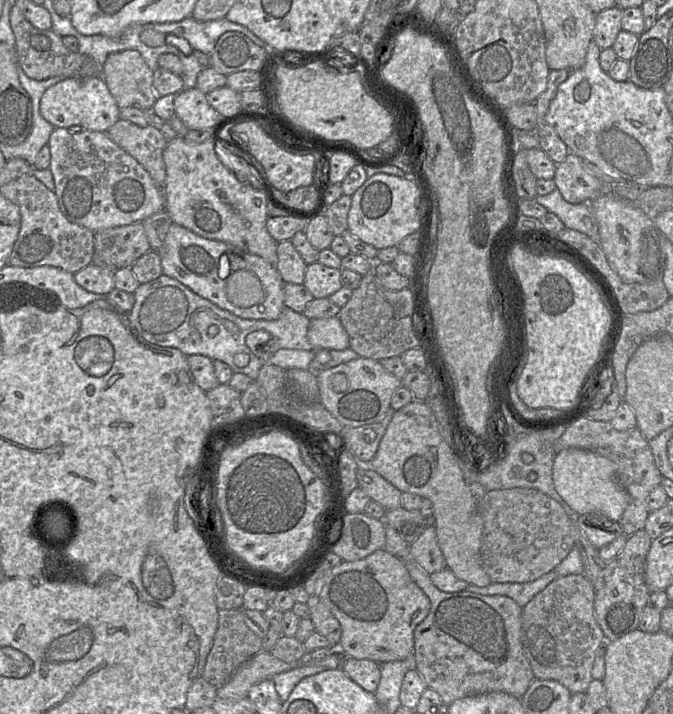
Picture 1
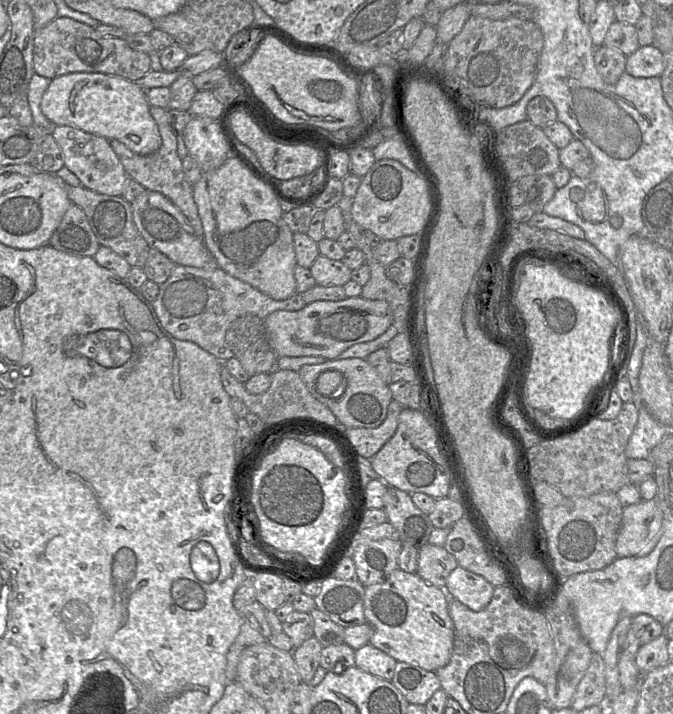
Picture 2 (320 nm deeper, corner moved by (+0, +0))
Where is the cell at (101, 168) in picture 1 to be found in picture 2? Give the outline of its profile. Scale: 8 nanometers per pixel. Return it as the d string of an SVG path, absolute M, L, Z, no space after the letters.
M70 126L54 127L52 136L63 153L64 166L81 181L83 187L103 195L122 195L128 175L109 140Z

